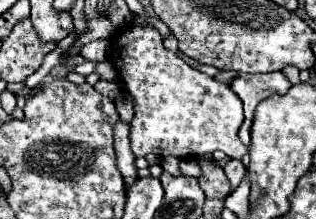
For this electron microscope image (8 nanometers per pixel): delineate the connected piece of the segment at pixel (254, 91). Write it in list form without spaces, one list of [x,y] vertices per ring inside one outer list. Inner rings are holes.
[[[272,71],[272,73],[256,73],[256,75],[240,75],[230,83],[234,87],[234,93],[242,99],[244,103],[244,123],[238,131],[240,141],[250,147],[250,127],[252,127],[252,117],[254,109],[258,107],[260,101],[274,93],[286,93],[290,89],[290,81],[284,77],[282,71]]]

